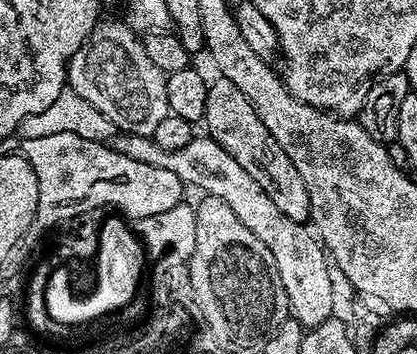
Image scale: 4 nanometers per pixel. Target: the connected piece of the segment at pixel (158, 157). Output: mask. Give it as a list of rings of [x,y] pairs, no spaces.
[[[119,134],[114,137],[113,147],[125,158],[133,158],[133,162],[145,162],[149,166],[161,166],[161,170],[173,170],[184,185],[200,188],[200,193],[221,198],[232,208],[233,214],[241,218],[242,224],[269,249],[273,254],[273,262],[277,262],[277,275],[281,277],[281,286],[285,286],[287,306],[290,315],[310,330],[321,322],[332,319],[335,308],[335,288],[331,285],[329,256],[316,233],[307,224],[293,222],[293,218],[281,214],[281,209],[273,203],[273,198],[257,186],[255,179],[237,163],[237,158],[229,154],[215,140],[206,134],[196,135],[181,150],[161,150],[154,139],[149,136],[129,136]]]

